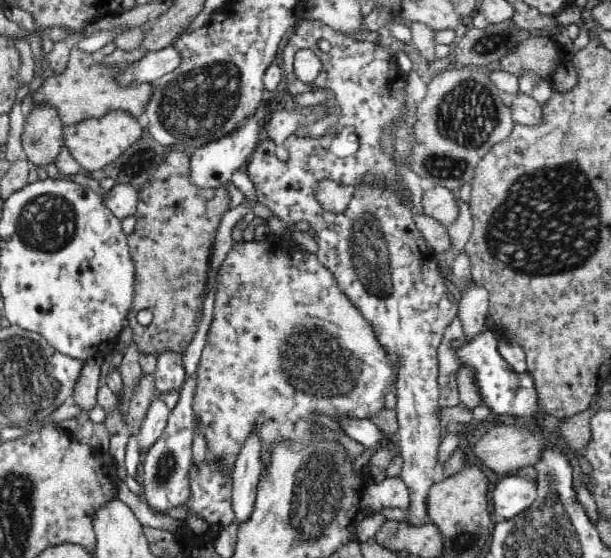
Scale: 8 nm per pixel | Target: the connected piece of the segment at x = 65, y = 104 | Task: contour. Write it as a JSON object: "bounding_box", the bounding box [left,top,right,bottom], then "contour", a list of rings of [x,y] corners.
{"bounding_box":[31,46,154,127],"contour":[[[75,46],[70,51],[69,65],[63,75],[45,78],[38,89],[31,94],[31,107],[52,107],[61,120],[62,127],[73,127],[85,119],[101,119],[110,111],[127,110],[136,118],[144,111],[154,85],[143,83],[139,87],[118,87],[114,83],[123,63],[117,68],[95,64],[89,53]]]}

